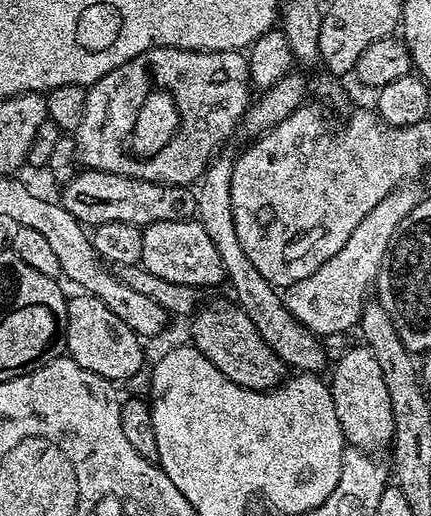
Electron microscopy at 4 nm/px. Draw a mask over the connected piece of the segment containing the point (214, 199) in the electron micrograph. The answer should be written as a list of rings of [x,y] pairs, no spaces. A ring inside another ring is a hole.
[[[163,47],[150,49],[109,71],[109,75],[101,78],[96,85],[87,89],[85,99],[85,115],[78,129],[74,130],[75,151],[80,166],[88,169],[109,171],[113,175],[125,175],[133,179],[141,179],[149,183],[165,183],[166,185],[194,186],[195,180],[203,173],[199,185],[195,189],[195,211],[201,227],[209,239],[213,239],[213,247],[217,247],[217,255],[223,260],[223,272],[226,280],[235,288],[234,300],[240,309],[253,319],[253,327],[261,331],[261,339],[269,343],[269,347],[283,360],[284,366],[312,375],[320,372],[319,368],[327,361],[327,353],[323,350],[324,342],[303,326],[285,307],[280,290],[271,285],[249,263],[249,255],[241,247],[241,239],[237,239],[237,223],[233,223],[233,203],[231,202],[231,176],[233,161],[229,156],[219,157],[207,169],[211,156],[219,147],[240,128],[247,107],[253,100],[251,84],[251,68],[247,57],[238,49],[233,51],[197,51],[196,49],[174,49]]]

